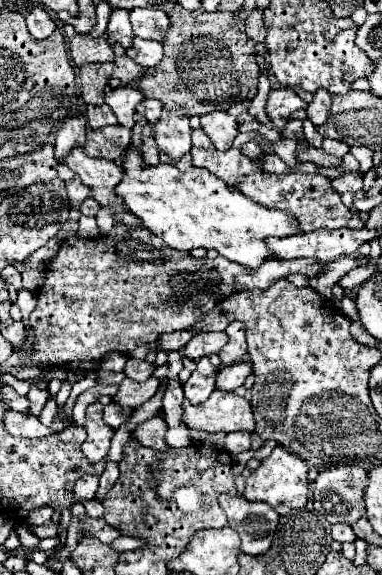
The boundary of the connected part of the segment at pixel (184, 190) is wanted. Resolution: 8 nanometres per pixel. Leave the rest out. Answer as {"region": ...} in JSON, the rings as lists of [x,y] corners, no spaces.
{"region":[[[135,146],[123,150],[121,168],[123,180],[115,186],[115,194],[121,196],[127,210],[141,218],[141,224],[155,236],[163,238],[169,248],[185,252],[199,246],[207,250],[215,248],[227,260],[257,268],[263,260],[271,258],[269,248],[263,242],[267,236],[299,234],[293,218],[259,206],[205,168],[193,166],[181,172],[173,164],[149,166]]]}

